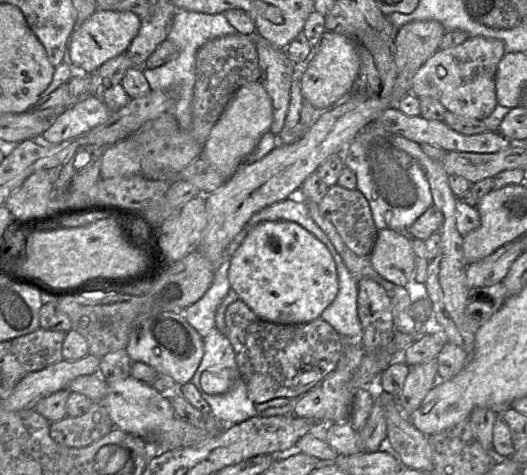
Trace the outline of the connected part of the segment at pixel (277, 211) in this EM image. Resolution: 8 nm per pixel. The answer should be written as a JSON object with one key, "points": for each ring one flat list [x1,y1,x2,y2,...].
{"points":[[298,193,295,199,286,198,256,212,229,243,229,246,226,249,226,257,232,257,247,234,254,227,266,221,280,220,293,221,300,224,315,235,327,248,330,249,331,252,336,250,327,235,312,219,307,204,304,201,304,196]]}

